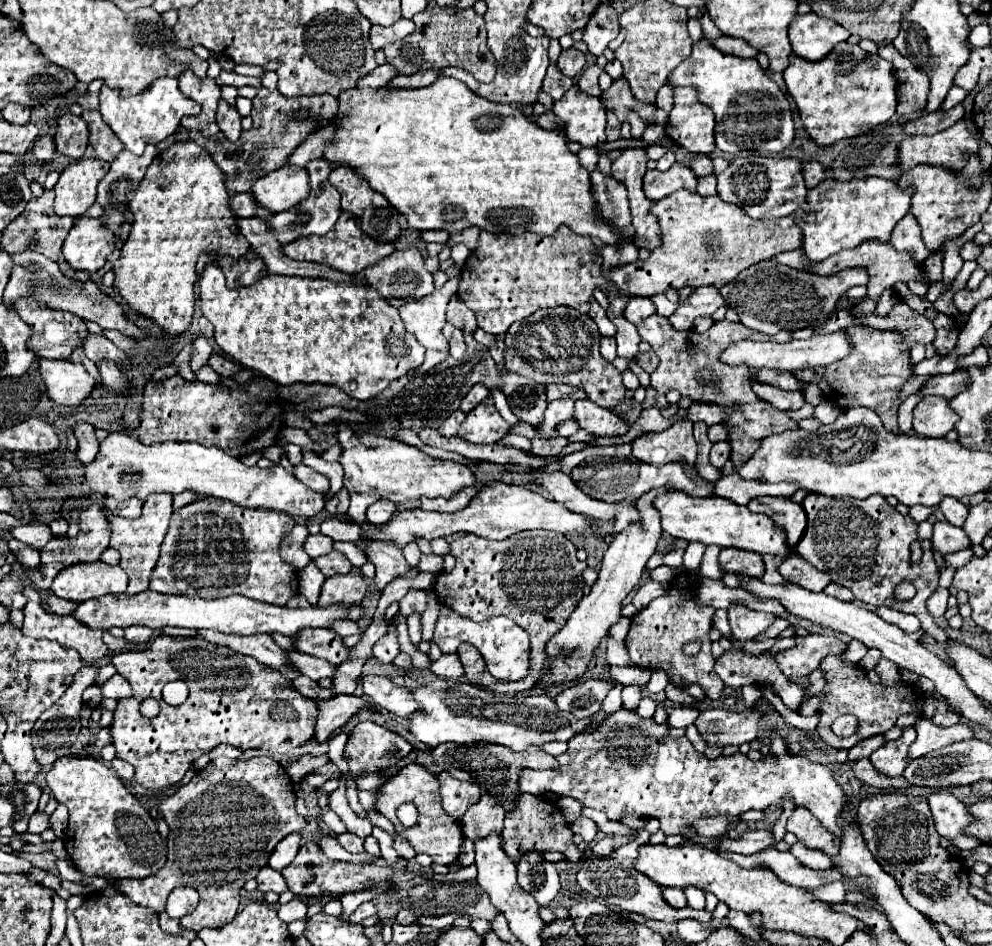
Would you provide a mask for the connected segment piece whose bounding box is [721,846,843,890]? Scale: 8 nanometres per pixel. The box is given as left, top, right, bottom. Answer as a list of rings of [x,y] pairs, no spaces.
[[[769,846],[767,850],[753,854],[753,856],[741,856],[741,854],[729,854],[721,852],[723,858],[729,858],[737,862],[743,868],[755,868],[755,866],[767,866],[771,868],[785,884],[799,886],[805,890],[815,890],[823,884],[841,880],[843,876],[837,870],[809,870],[797,862],[797,858],[791,852],[779,852],[777,848]]]

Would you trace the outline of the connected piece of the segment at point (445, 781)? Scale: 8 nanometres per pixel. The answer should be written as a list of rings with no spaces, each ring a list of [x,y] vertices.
[[[447,772],[439,774],[439,782],[441,782],[443,808],[447,814],[451,814],[457,820],[461,820],[463,814],[467,812],[467,808],[473,806],[475,802],[479,802],[479,798],[481,798],[481,790],[475,782],[455,780]]]

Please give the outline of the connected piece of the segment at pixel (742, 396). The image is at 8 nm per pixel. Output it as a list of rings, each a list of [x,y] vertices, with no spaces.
[[[653,314],[647,320],[637,324],[639,336],[651,344],[655,354],[659,356],[659,366],[651,374],[651,386],[659,394],[667,394],[669,390],[677,390],[681,396],[691,398],[693,402],[705,402],[705,404],[717,404],[717,406],[747,406],[757,402],[759,398],[751,390],[749,384],[749,372],[747,366],[729,366],[719,362],[719,354],[733,342],[739,340],[773,340],[773,342],[789,342],[791,332],[779,332],[775,336],[767,336],[755,330],[745,328],[741,322],[731,324],[727,320],[715,322],[705,334],[697,334],[693,330],[675,330],[667,318]]]

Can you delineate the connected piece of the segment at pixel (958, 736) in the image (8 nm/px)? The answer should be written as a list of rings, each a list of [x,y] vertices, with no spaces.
[[[921,718],[917,722],[917,740],[911,744],[911,748],[907,752],[907,758],[909,760],[921,758],[927,752],[933,752],[937,748],[949,746],[953,742],[961,742],[965,738],[973,738],[973,730],[967,724],[957,724],[957,726],[951,726],[951,728],[941,728],[941,726],[935,726],[931,720]]]

